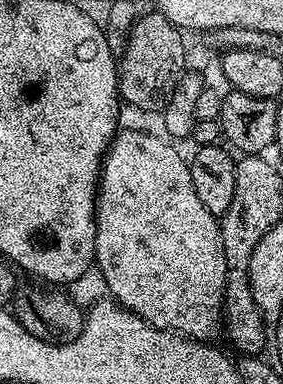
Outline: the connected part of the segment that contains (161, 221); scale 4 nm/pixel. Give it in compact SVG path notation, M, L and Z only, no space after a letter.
M127 133L117 141L108 162L101 165L95 251L95 269L101 272L109 288L108 296L142 317L148 325L206 343L222 332L227 259L223 251L221 222L203 207L199 195L195 195L189 161L181 153L172 155L166 146L153 138L136 133Z

